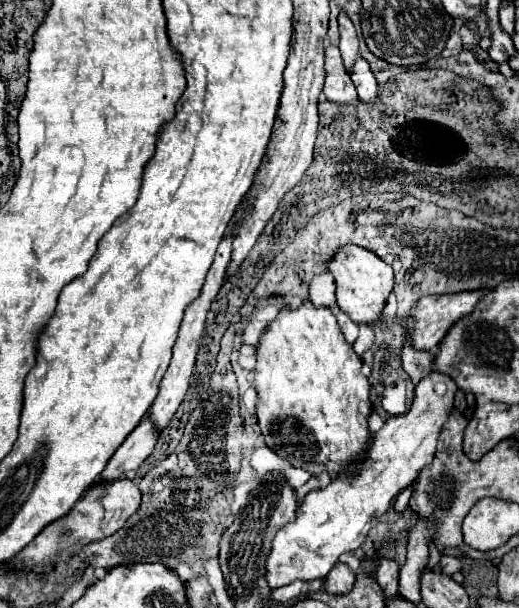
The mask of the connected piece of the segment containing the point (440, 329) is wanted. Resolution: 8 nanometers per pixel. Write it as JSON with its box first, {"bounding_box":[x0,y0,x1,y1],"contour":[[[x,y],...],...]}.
{"bounding_box":[411,289,491,351],"contour":[[[491,289],[477,291],[461,291],[451,295],[427,295],[421,297],[417,307],[413,309],[413,319],[417,321],[415,331],[411,335],[411,343],[415,349],[433,351],[447,331],[465,315],[469,315],[479,299],[487,295]]]}

